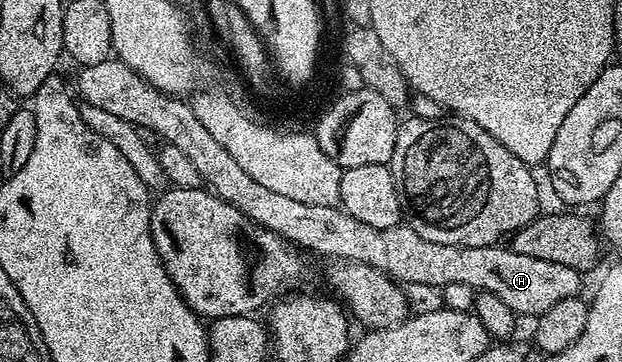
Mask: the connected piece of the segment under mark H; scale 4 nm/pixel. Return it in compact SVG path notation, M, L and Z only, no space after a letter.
M114 56L105 58L100 64L81 67L77 72L76 94L85 105L113 112L115 116L120 116L120 120L128 120L146 132L151 130L159 134L162 142L180 148L192 160L211 193L248 216L255 227L276 232L303 251L323 254L329 260L370 265L399 284L415 282L440 287L468 284L476 292L498 296L518 316L543 314L560 300L575 297L581 291L578 289L582 286L583 275L579 271L564 264L536 260L536 256L524 256L506 244L484 248L436 244L432 240L424 240L424 236L420 236L409 224L399 224L387 230L372 228L372 224L363 224L338 206L300 204L300 200L291 200L280 192L272 192L272 188L264 188L264 184L252 180L252 176L248 176L248 172L236 164L228 150L215 141L200 124L189 101L173 94L160 93L152 88L152 84L132 72L128 64L119 62Z

